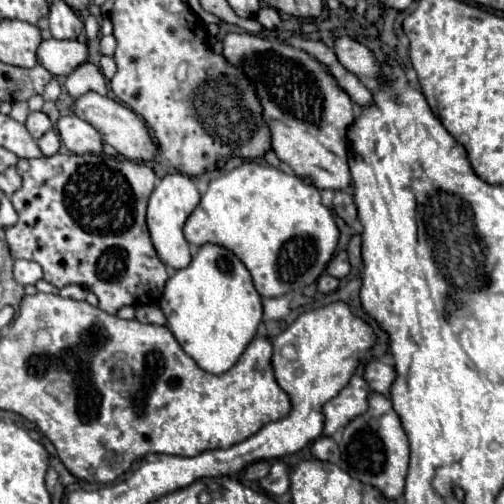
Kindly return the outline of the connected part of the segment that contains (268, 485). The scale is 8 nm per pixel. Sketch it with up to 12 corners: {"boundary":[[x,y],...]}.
{"boundary":[[276,461],[260,487],[284,495],[290,487],[290,467]]}

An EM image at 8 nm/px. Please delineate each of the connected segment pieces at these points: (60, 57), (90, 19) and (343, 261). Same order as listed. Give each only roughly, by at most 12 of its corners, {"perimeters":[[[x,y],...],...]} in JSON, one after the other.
{"perimeters":[[[42,41],[38,63],[50,75],[72,73],[88,59],[80,41]],[[94,15],[84,19],[88,41],[100,37],[100,25]],[[346,251],[328,263],[326,273],[342,279],[350,273]]]}

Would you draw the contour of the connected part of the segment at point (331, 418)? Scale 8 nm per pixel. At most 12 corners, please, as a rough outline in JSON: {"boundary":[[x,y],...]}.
{"boundary":[[362,375],[324,405],[324,433],[334,435],[368,409]]}

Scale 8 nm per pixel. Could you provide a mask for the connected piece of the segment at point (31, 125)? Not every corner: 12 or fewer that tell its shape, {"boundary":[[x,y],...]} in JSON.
{"boundary":[[42,111],[30,113],[26,129],[40,139],[52,129],[50,119]]}

